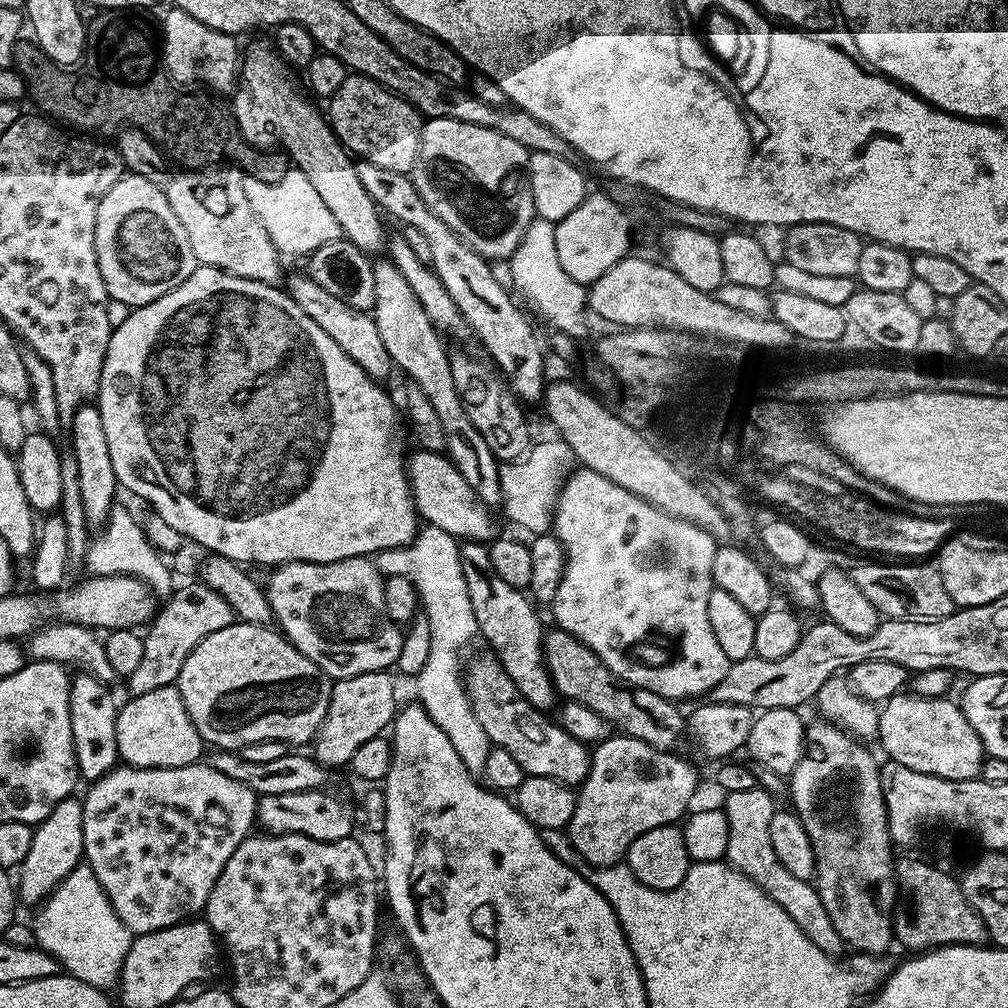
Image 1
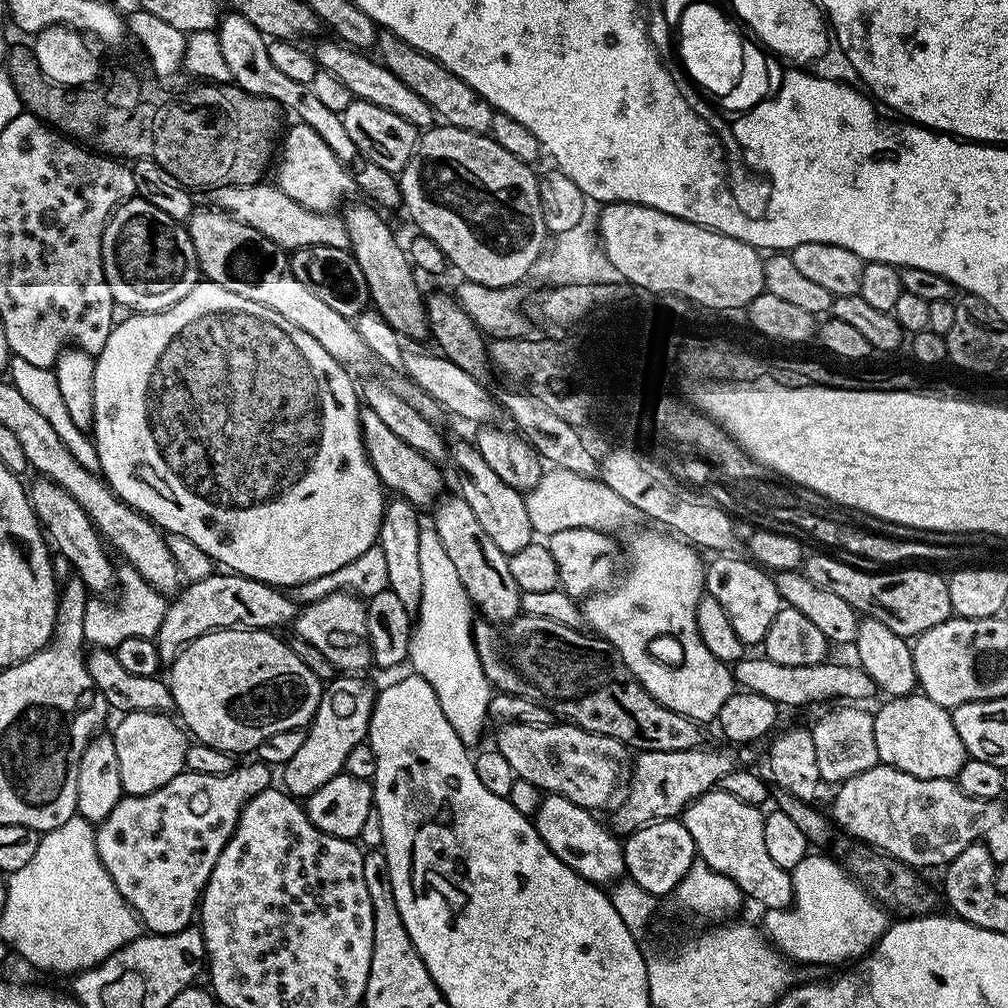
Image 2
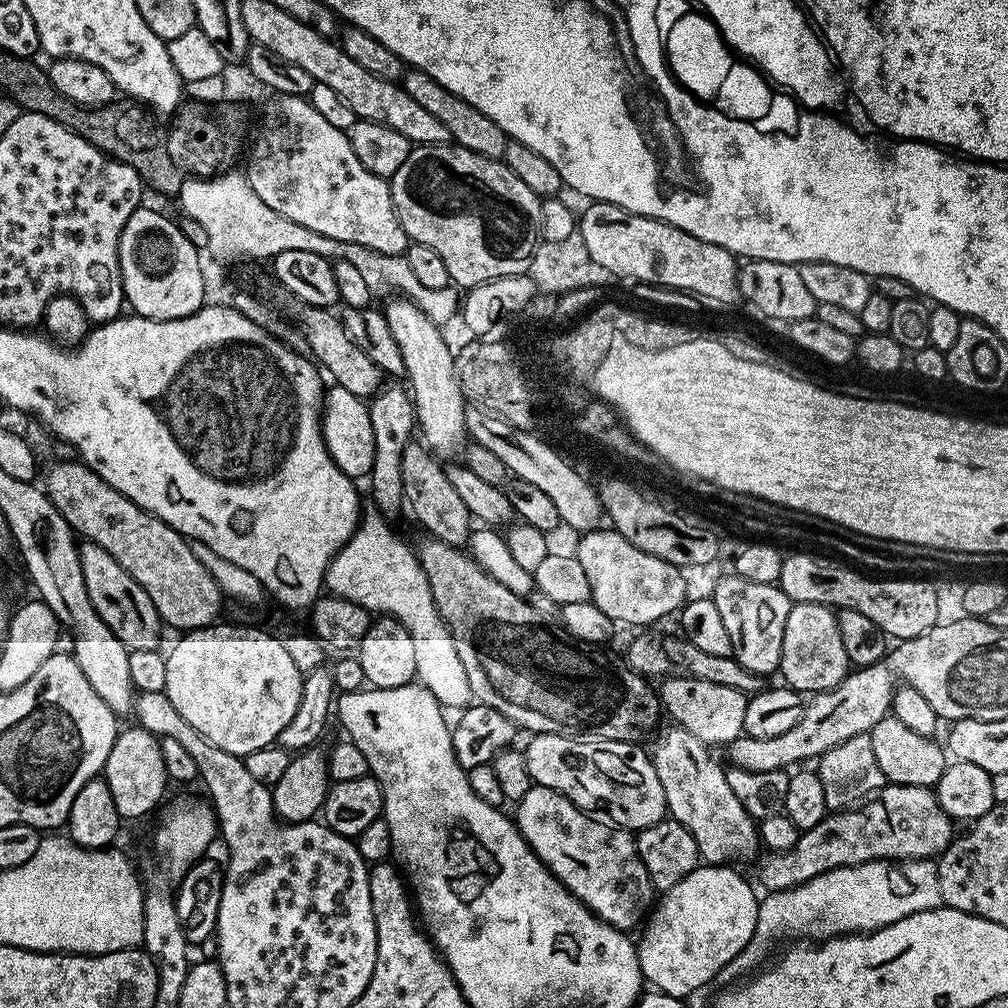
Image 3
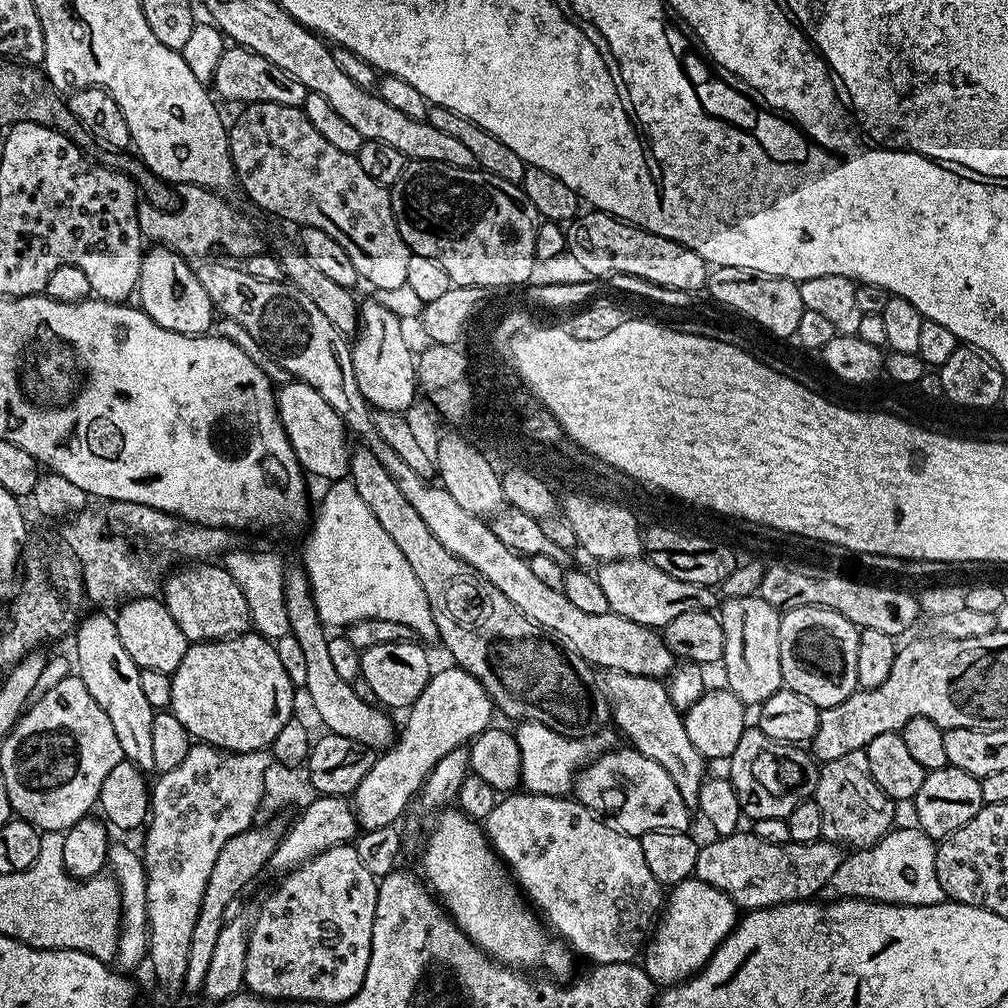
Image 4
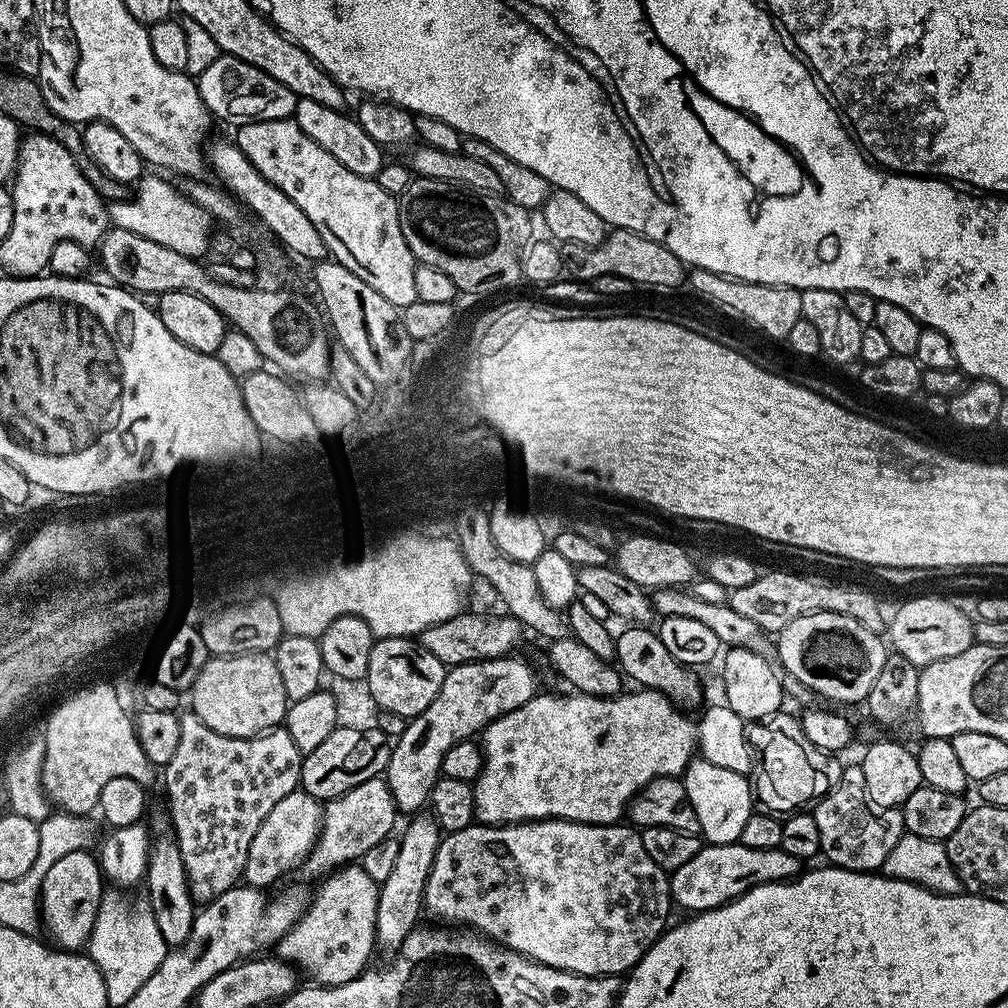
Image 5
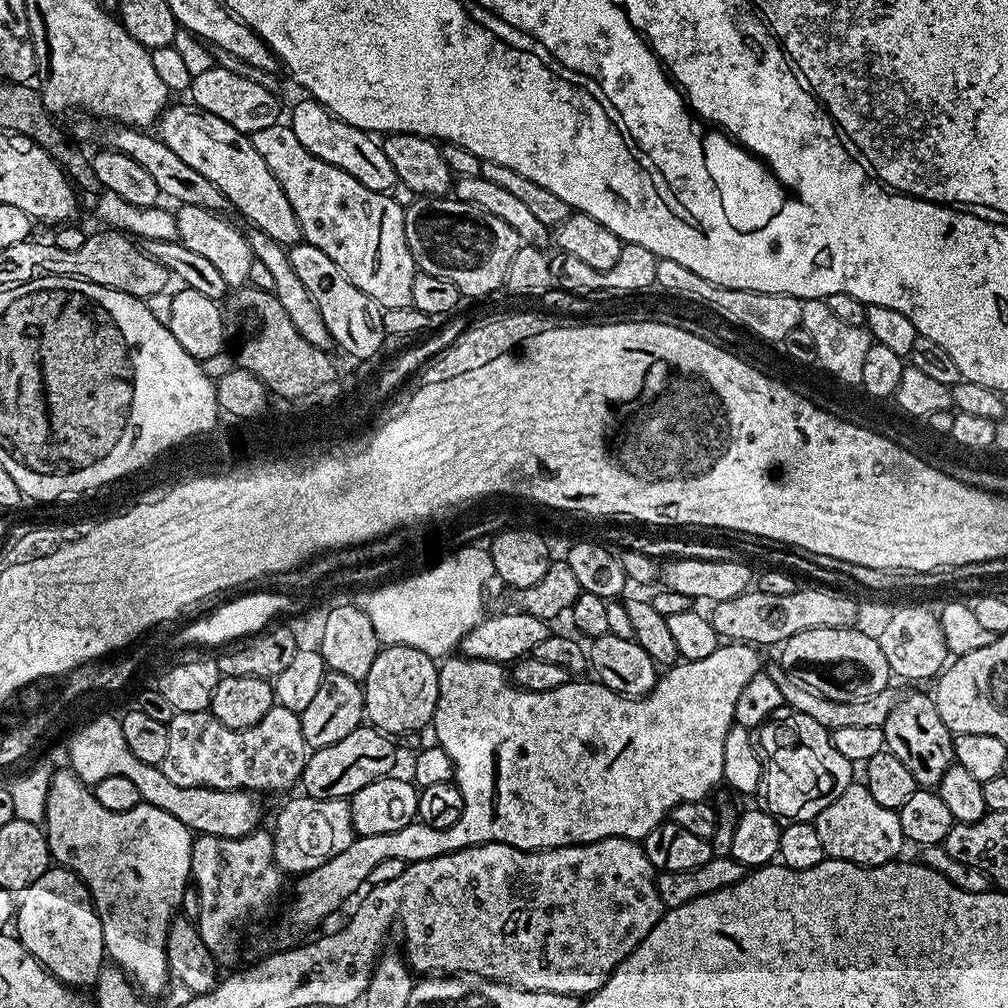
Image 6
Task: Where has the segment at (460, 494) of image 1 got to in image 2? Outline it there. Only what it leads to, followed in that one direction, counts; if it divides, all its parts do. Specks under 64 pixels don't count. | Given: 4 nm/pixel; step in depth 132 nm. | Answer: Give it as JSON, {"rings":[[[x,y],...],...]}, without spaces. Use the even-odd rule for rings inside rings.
{"rings":[[[366,406],[360,410],[360,429],[364,435],[364,449],[368,451],[368,461],[374,466],[385,489],[392,491],[393,488],[396,491],[393,493],[399,494],[420,510],[424,510],[427,504],[432,506],[437,503],[438,497],[445,491],[444,476],[440,473],[441,465],[437,461],[418,454],[414,446],[406,446],[406,442],[402,442],[398,434],[393,434],[378,419],[378,414]]]}

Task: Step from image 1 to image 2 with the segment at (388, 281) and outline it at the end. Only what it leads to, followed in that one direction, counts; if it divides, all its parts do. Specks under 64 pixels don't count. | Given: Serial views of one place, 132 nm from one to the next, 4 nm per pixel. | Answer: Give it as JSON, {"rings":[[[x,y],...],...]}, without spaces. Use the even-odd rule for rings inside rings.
{"rings":[[[453,443],[450,460],[451,463],[456,463],[457,470],[464,475],[458,488],[459,496],[466,502],[466,506],[470,506],[470,510],[474,510],[482,530],[486,530],[487,536],[498,545],[498,550],[502,550],[509,557],[522,550],[522,546],[533,543],[534,533],[527,514],[525,493],[514,490],[514,486],[506,486],[506,482],[502,482],[502,478],[498,478],[498,474],[490,470],[486,458],[482,458],[473,443]]]}

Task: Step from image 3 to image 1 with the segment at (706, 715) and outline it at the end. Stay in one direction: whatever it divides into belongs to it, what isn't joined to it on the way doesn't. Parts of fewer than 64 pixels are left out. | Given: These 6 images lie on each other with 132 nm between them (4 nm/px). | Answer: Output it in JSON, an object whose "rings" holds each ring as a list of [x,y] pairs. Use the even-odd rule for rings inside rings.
{"rings":[[[580,466],[567,477],[557,498],[555,512],[552,515],[551,531],[557,540],[564,545],[564,573],[562,582],[558,582],[558,590],[554,594],[550,611],[556,615],[555,623],[564,631],[569,632],[576,640],[581,640],[590,650],[602,658],[602,662],[625,685],[645,688],[659,696],[665,696],[670,701],[681,702],[691,696],[700,696],[711,693],[714,686],[722,680],[729,666],[726,654],[722,654],[722,646],[718,646],[718,638],[714,638],[714,630],[710,626],[710,594],[713,590],[712,567],[714,566],[714,554],[718,547],[716,537],[706,530],[699,528],[694,522],[683,520],[664,512],[658,506],[630,494],[622,486],[610,482],[610,478],[602,478],[594,470]]]}

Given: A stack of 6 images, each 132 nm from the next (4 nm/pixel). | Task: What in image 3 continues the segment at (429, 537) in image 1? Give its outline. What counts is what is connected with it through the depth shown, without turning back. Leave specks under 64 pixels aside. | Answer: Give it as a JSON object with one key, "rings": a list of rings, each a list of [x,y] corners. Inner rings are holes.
{"rings":[[[365,507],[362,516],[356,533],[328,563],[328,572],[324,575],[327,591],[358,602],[373,614],[391,614],[408,631],[410,638],[414,638],[416,680],[428,688],[445,709],[463,710],[469,707],[474,697],[470,682],[466,682],[466,670],[462,670],[452,635],[434,606],[417,553],[413,549],[411,552],[388,529],[389,521],[379,515],[375,507]]]}

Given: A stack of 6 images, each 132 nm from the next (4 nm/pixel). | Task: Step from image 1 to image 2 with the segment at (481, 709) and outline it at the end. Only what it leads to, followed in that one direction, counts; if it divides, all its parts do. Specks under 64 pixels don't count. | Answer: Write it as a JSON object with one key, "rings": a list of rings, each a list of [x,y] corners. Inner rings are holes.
{"rings":[[[505,724],[499,730],[495,751],[510,762],[519,779],[530,782],[541,793],[565,796],[589,810],[602,807],[615,794],[630,768],[630,752],[622,741],[587,732],[574,724]]]}

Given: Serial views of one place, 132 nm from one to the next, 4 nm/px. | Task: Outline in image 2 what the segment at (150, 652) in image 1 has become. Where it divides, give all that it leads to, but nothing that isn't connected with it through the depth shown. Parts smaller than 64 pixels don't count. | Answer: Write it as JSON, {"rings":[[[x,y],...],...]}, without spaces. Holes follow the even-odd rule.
{"rings":[[[213,574],[201,580],[193,580],[171,597],[161,630],[155,637],[161,661],[175,660],[180,649],[186,647],[191,640],[197,640],[202,634],[214,632],[218,628],[280,630],[276,628],[283,624],[291,625],[295,621],[298,605],[289,598],[287,591],[279,590],[271,584],[263,584],[254,578],[223,575]]]}

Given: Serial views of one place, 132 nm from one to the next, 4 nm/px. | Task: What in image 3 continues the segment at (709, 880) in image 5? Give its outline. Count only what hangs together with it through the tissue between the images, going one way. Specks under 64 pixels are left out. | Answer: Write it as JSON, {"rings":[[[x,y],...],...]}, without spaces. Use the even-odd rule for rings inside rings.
{"rings":[[[885,783],[871,798],[843,812],[832,812],[818,826],[803,829],[790,850],[765,851],[764,857],[761,855],[755,861],[754,880],[760,888],[764,887],[765,893],[770,893],[810,882],[810,878],[826,870],[847,864],[865,864],[871,860],[931,860],[952,843],[952,828],[954,822],[938,806],[932,788]]]}

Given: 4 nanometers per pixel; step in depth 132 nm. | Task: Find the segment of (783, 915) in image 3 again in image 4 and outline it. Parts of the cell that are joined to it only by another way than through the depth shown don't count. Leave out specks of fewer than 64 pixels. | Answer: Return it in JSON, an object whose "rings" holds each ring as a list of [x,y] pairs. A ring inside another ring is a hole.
{"rings":[[[919,826],[900,827],[893,827],[871,848],[849,851],[842,866],[834,870],[823,895],[841,900],[871,900],[877,904],[934,906],[945,903],[946,897],[936,869],[937,841],[931,840]]]}

